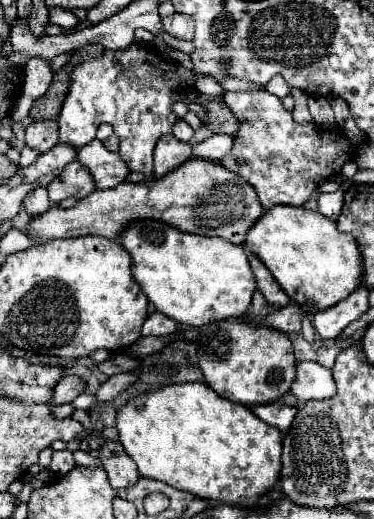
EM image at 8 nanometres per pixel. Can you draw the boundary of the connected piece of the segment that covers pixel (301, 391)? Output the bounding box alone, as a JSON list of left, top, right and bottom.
[291,361,335,401]

